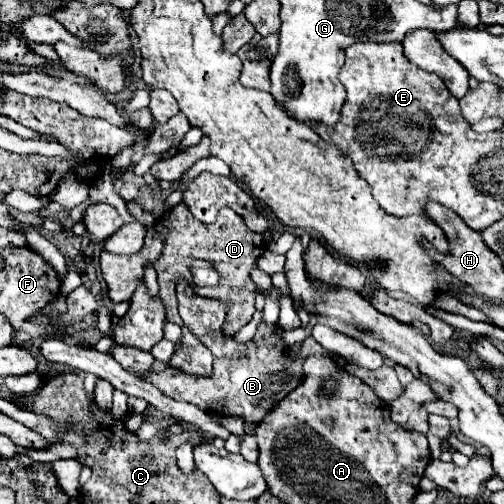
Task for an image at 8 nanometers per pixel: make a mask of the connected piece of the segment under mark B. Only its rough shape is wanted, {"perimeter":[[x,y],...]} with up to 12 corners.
{"perimeter":[[177,284],[179,316],[213,352],[213,374],[165,368],[141,380],[205,412],[259,424],[303,378],[281,328],[237,344],[225,306]]}

